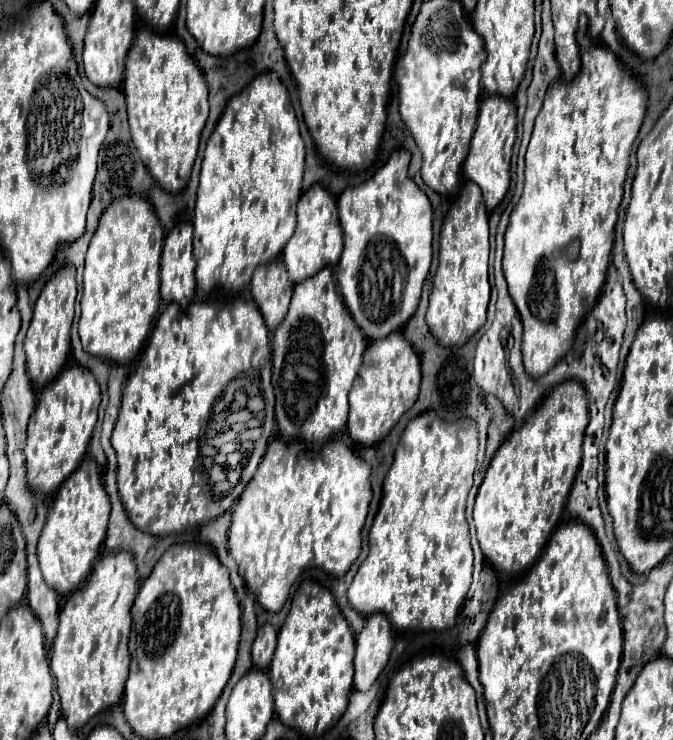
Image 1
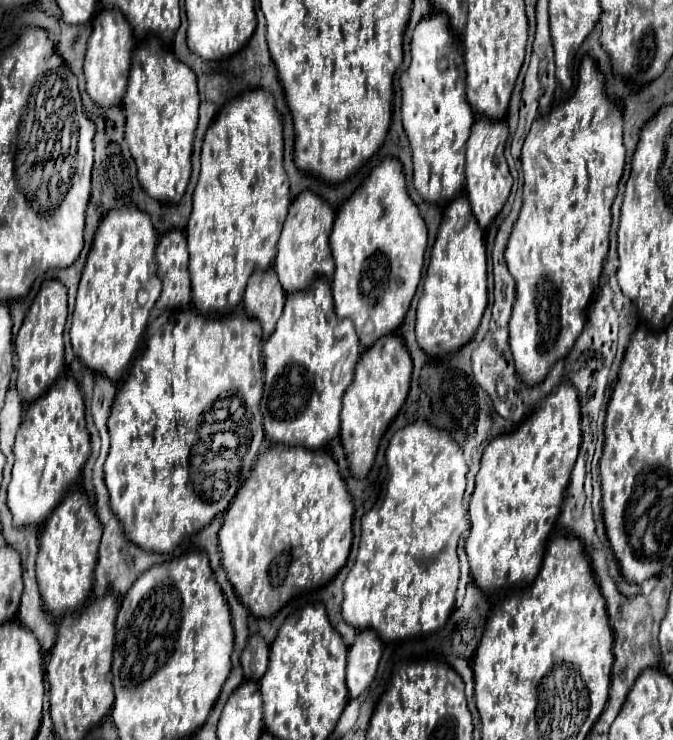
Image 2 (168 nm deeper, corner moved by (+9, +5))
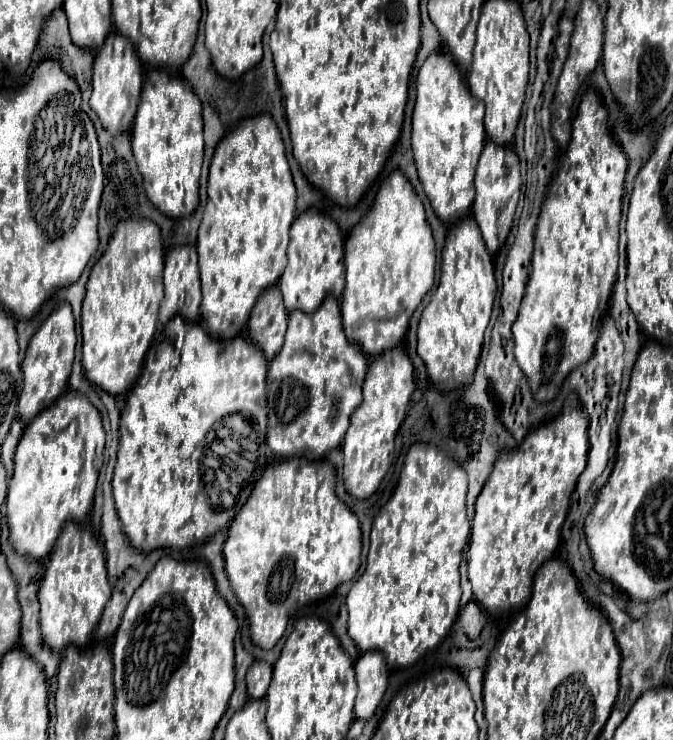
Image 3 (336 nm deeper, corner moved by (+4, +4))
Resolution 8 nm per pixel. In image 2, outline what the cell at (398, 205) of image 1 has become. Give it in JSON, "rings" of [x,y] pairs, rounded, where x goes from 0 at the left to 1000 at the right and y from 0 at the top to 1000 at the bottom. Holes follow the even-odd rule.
{"rings":[[[571,214],[502,284],[490,316],[499,351],[493,376],[499,424],[526,435],[541,470],[550,470],[568,451],[591,449],[627,373],[633,330],[633,303],[603,259],[597,222],[588,214]]]}

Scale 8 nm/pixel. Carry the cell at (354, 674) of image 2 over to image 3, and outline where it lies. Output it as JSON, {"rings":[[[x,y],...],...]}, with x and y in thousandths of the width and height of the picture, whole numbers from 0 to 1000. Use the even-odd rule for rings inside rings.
{"rings":[[[545,880],[527,896],[527,915],[533,928],[527,966],[530,972],[551,972],[575,931],[575,893],[563,880]]]}

